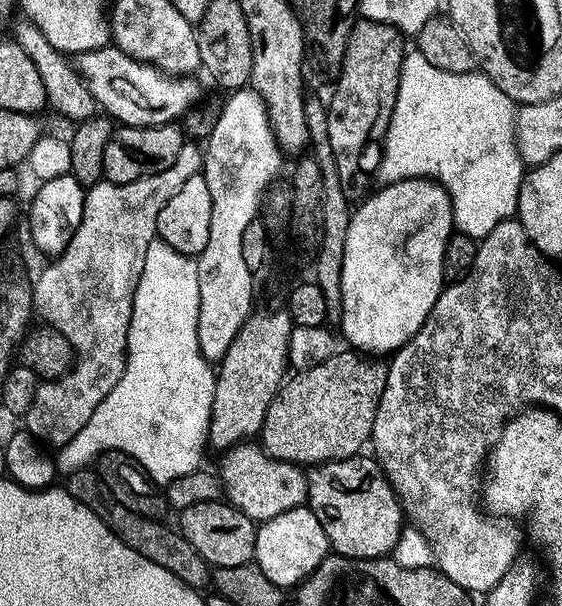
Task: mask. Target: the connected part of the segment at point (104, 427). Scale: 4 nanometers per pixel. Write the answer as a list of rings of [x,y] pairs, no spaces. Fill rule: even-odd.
[[[158,240],[149,244],[145,252],[145,268],[133,296],[133,316],[127,337],[127,363],[121,380],[97,404],[89,424],[69,440],[69,444],[58,447],[53,461],[60,475],[72,474],[75,470],[90,467],[100,454],[108,450],[119,450],[133,462],[139,463],[144,475],[156,484],[166,484],[181,476],[200,469],[203,446],[208,445],[207,430],[211,427],[211,409],[215,391],[216,371],[201,352],[197,338],[197,316],[199,315],[199,264],[194,257],[169,248],[169,244]]]

